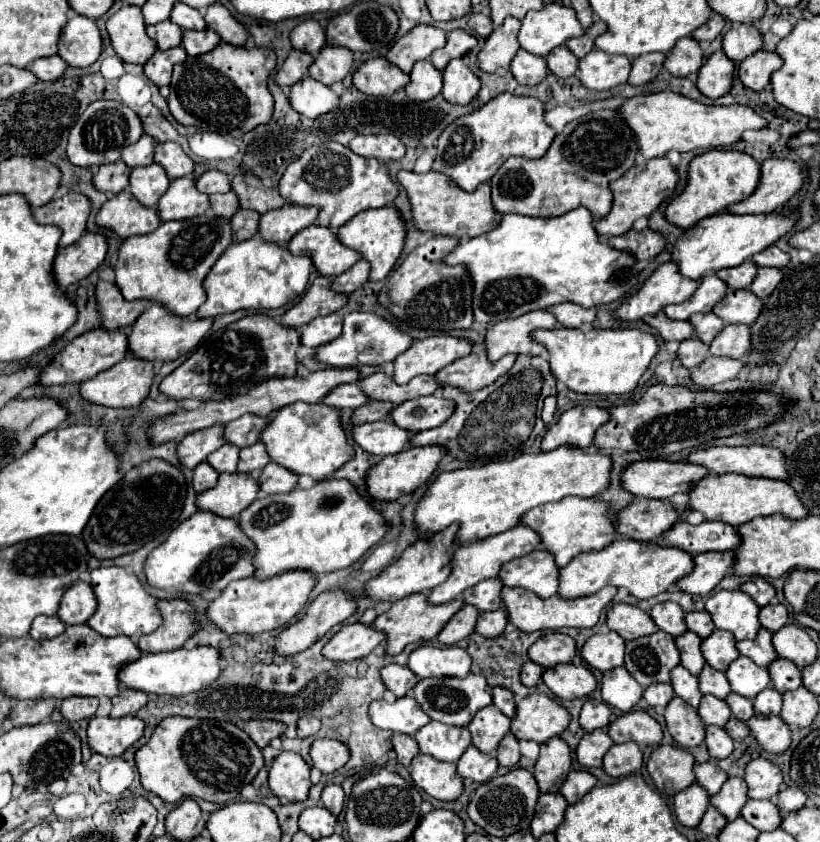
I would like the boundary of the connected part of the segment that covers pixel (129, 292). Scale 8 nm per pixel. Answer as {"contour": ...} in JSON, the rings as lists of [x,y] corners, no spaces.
{"contour":[[[203,214],[193,220],[163,222],[155,232],[127,238],[119,248],[115,284],[125,300],[149,298],[161,302],[177,316],[191,316],[205,302],[203,280],[217,258],[233,244],[229,218]]]}

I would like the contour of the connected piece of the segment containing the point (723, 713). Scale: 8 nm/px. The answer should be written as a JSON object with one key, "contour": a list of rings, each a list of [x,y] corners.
{"contour":[[[703,696],[697,714],[703,724],[713,724],[713,726],[723,726],[731,718],[731,710],[727,702],[715,696]]]}

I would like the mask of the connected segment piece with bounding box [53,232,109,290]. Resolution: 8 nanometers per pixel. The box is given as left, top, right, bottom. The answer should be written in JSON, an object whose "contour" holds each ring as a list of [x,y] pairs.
{"contour":[[[85,232],[81,240],[67,248],[61,248],[53,262],[57,284],[65,290],[67,286],[89,276],[105,260],[107,248],[107,238],[103,234],[93,232]]]}

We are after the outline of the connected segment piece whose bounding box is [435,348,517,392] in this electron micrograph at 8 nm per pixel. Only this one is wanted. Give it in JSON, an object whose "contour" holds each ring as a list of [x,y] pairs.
{"contour":[[[475,348],[469,356],[463,356],[461,360],[455,360],[453,364],[449,364],[441,372],[437,372],[435,378],[443,386],[457,386],[465,392],[473,392],[473,390],[493,384],[499,376],[509,372],[509,368],[515,364],[515,360],[517,360],[517,356],[507,354],[501,360],[497,360],[495,364],[489,364],[485,350]]]}

